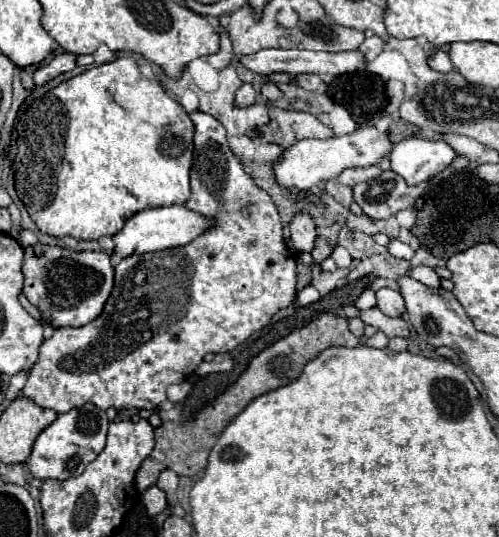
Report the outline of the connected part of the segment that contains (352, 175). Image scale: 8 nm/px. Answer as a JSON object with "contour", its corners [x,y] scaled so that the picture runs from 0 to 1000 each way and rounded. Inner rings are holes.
{"contour":[[[752,305],[752,309],[735,309],[735,313],[699,313],[699,317],[687,317],[679,324],[679,339],[683,343],[695,343],[695,346],[711,346],[719,339],[731,339],[731,335],[743,335],[743,331],[756,331],[768,317]]]}

